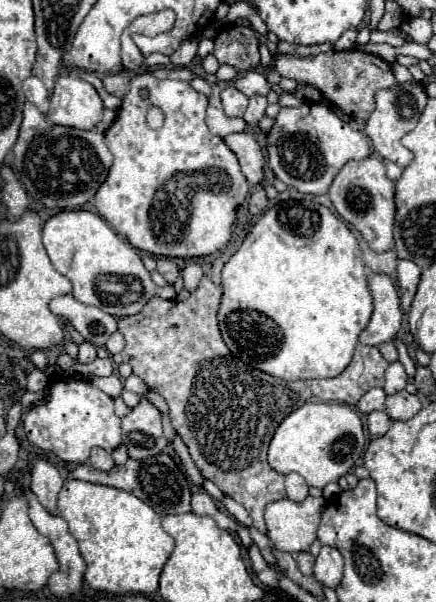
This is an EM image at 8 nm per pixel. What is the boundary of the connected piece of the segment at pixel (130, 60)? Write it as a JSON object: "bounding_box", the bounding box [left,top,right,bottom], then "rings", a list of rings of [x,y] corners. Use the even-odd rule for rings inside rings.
{"bounding_box":[122,31,144,71],"rings":[[[126,31],[122,35],[122,65],[124,65],[124,69],[134,71],[142,65],[142,61],[144,61],[144,55],[140,53],[140,49],[130,39],[130,31]]]}

